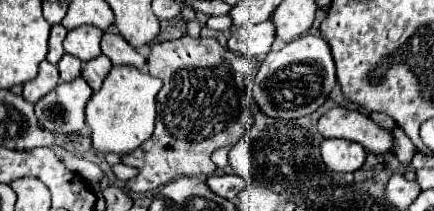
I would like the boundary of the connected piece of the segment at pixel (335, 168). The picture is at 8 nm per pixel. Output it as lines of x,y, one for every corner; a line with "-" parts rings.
324,140
320,144
320,154
328,170
332,172
356,172
366,160
366,150
356,142
346,140

